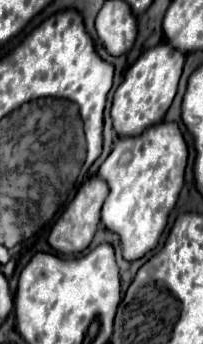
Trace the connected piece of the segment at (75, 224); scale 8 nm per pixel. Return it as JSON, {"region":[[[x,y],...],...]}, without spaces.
{"region":[[[97,174],[91,176],[89,180],[85,180],[85,182],[79,186],[75,198],[67,204],[67,208],[63,210],[63,214],[61,214],[61,216],[57,218],[57,222],[53,224],[51,234],[49,234],[49,244],[51,244],[55,250],[65,252],[65,254],[73,254],[73,252],[85,250],[85,248],[89,246],[89,242],[91,242],[95,230],[97,230],[99,220],[101,220],[101,206],[103,206],[103,202],[105,202],[107,194],[109,194],[109,186],[107,186],[107,182],[105,182],[103,178],[99,178]]]}

